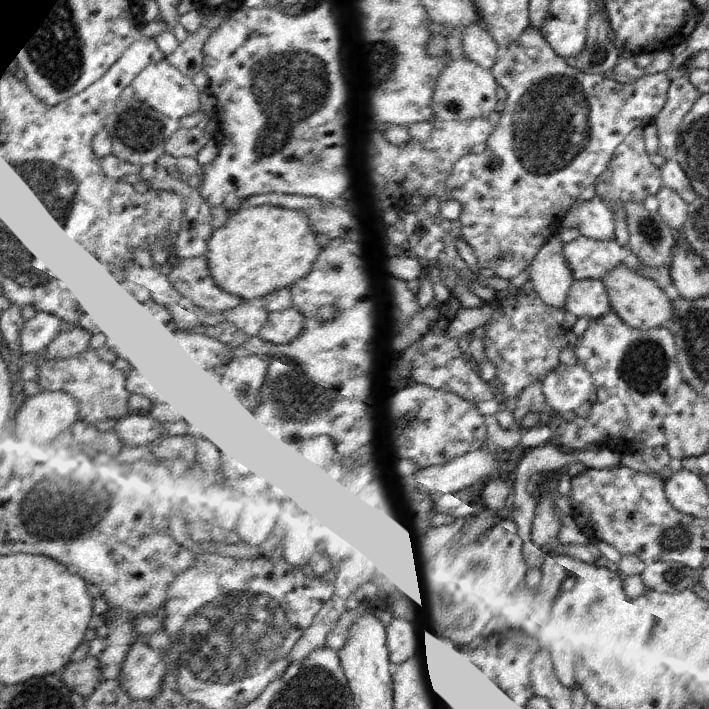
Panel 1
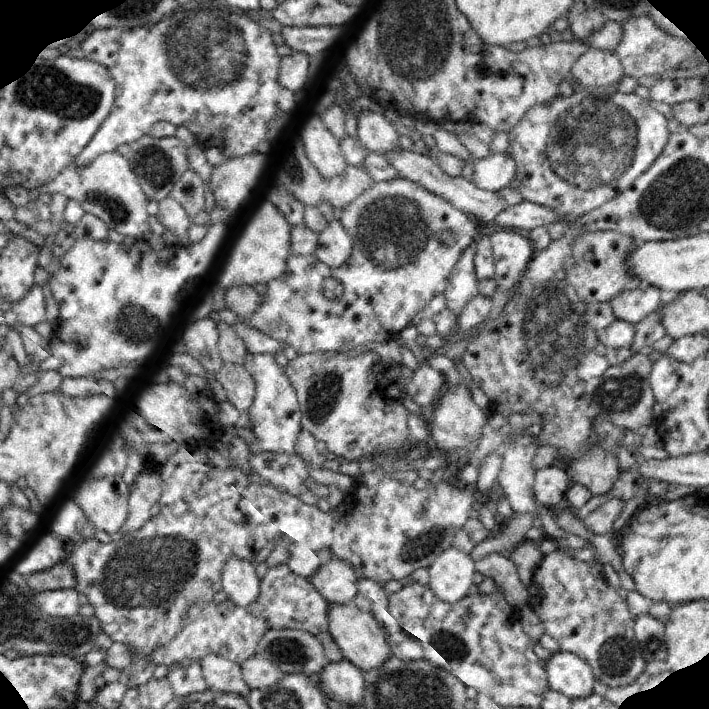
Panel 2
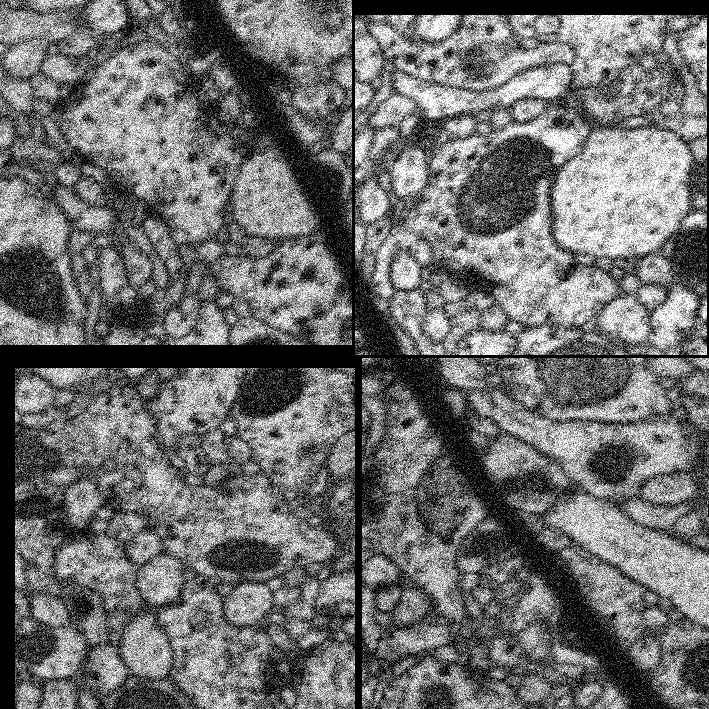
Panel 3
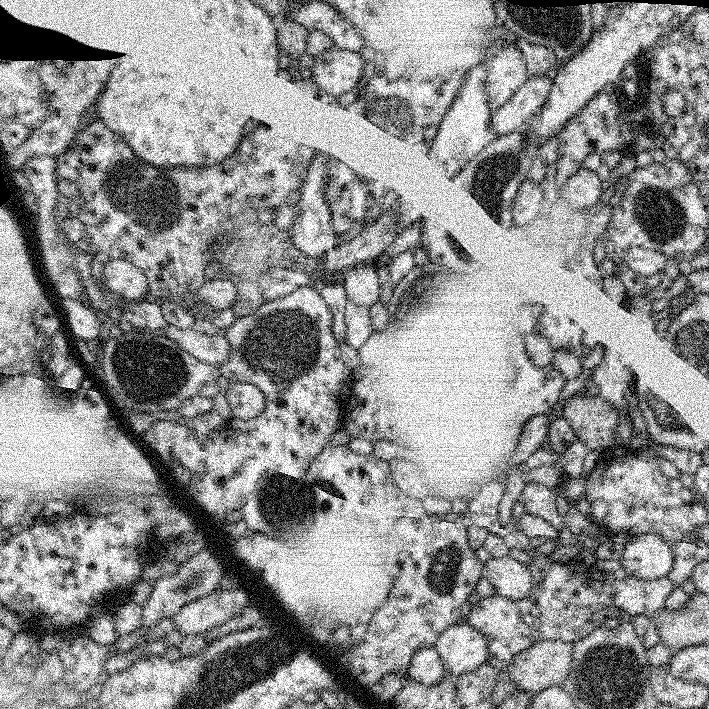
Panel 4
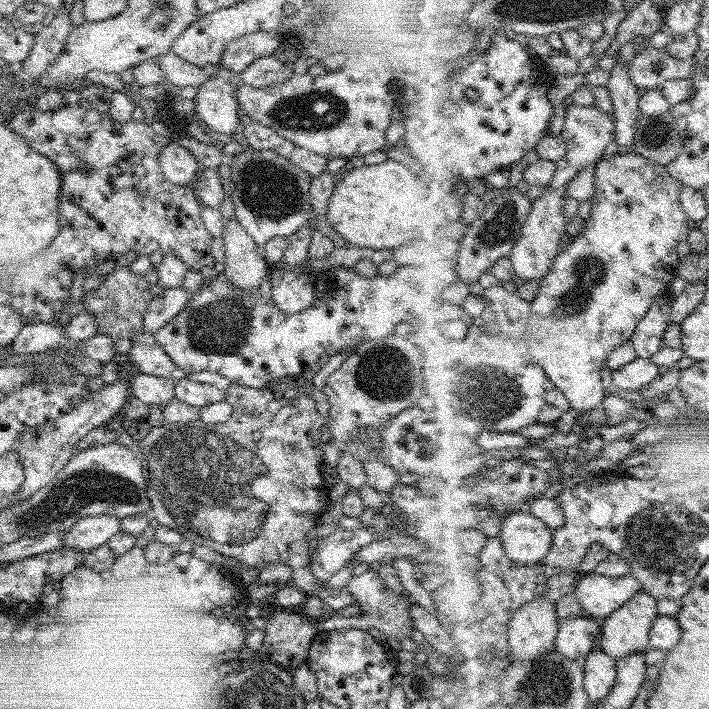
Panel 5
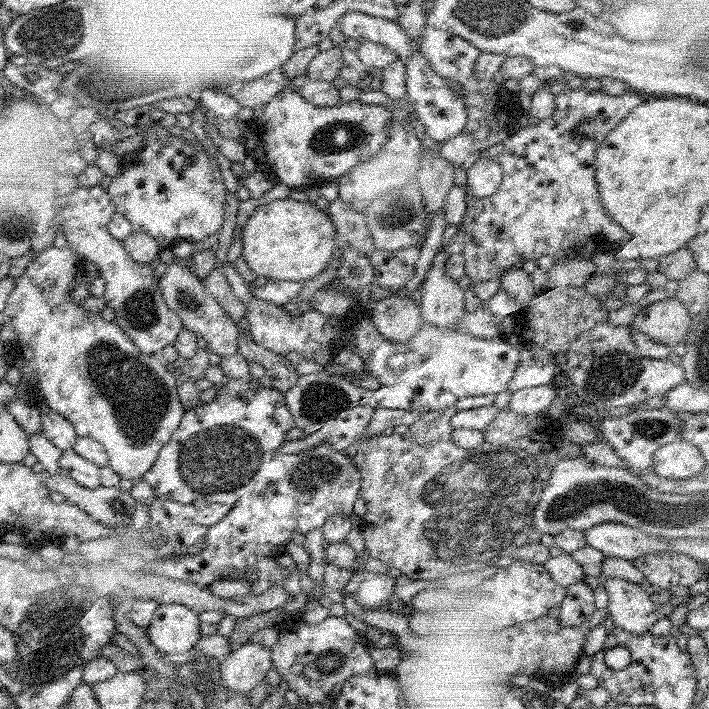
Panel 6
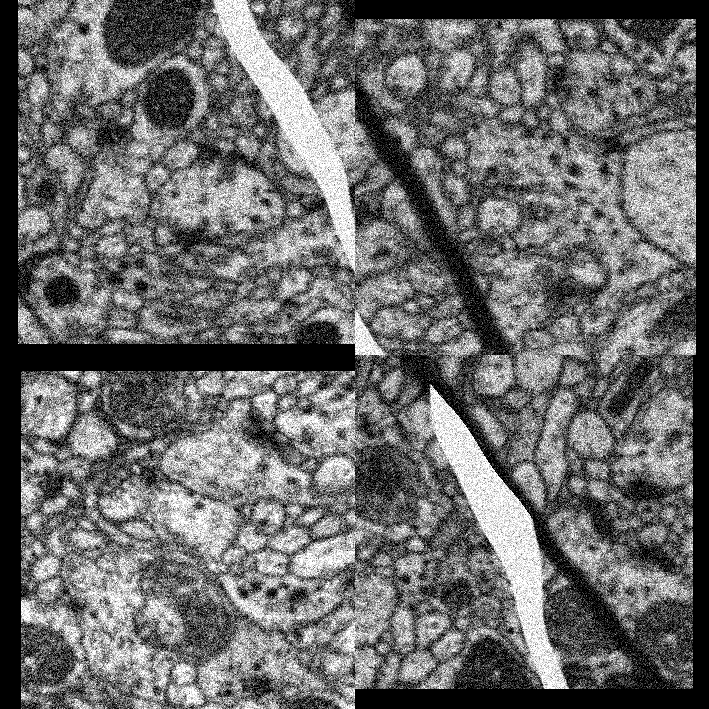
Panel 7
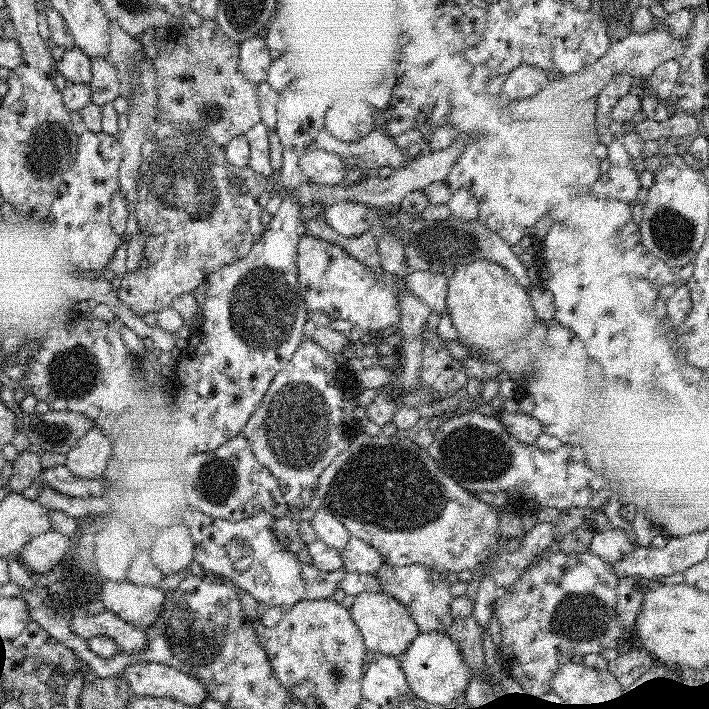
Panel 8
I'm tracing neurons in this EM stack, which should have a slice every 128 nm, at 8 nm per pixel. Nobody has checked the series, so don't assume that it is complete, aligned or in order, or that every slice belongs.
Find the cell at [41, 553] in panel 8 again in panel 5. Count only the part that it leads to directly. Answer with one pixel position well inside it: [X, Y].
[577, 637]

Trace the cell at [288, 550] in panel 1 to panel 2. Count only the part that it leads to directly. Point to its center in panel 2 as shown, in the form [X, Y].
[525, 217]

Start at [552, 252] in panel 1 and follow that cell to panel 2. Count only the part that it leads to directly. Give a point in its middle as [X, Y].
[305, 556]

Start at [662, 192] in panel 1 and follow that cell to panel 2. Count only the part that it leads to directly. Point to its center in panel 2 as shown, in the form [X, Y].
[258, 671]

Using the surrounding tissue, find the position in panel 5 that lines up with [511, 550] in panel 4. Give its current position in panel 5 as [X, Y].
[419, 594]

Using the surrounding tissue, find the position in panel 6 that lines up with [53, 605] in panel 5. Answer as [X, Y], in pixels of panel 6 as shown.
[651, 603]

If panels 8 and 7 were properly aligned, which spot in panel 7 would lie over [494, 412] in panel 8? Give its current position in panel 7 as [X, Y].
[203, 128]

